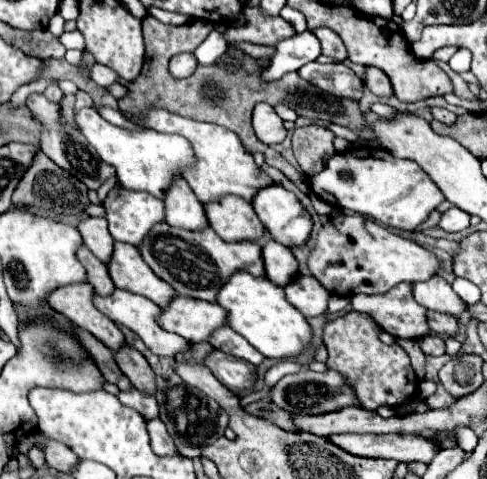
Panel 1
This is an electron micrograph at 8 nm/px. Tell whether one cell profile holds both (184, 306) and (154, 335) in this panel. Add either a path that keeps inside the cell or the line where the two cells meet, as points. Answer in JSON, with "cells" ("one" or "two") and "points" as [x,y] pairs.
{"cells":"two","points":[[162,308],[161,314],[157,317],[157,323],[165,331],[170,331],[171,333],[180,335],[181,337],[184,337],[184,340],[190,342]]}

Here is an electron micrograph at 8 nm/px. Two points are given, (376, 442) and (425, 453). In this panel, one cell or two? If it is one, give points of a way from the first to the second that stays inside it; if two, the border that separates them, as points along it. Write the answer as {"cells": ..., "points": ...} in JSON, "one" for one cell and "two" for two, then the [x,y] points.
{"cells":"one","points":[[399,453]]}

